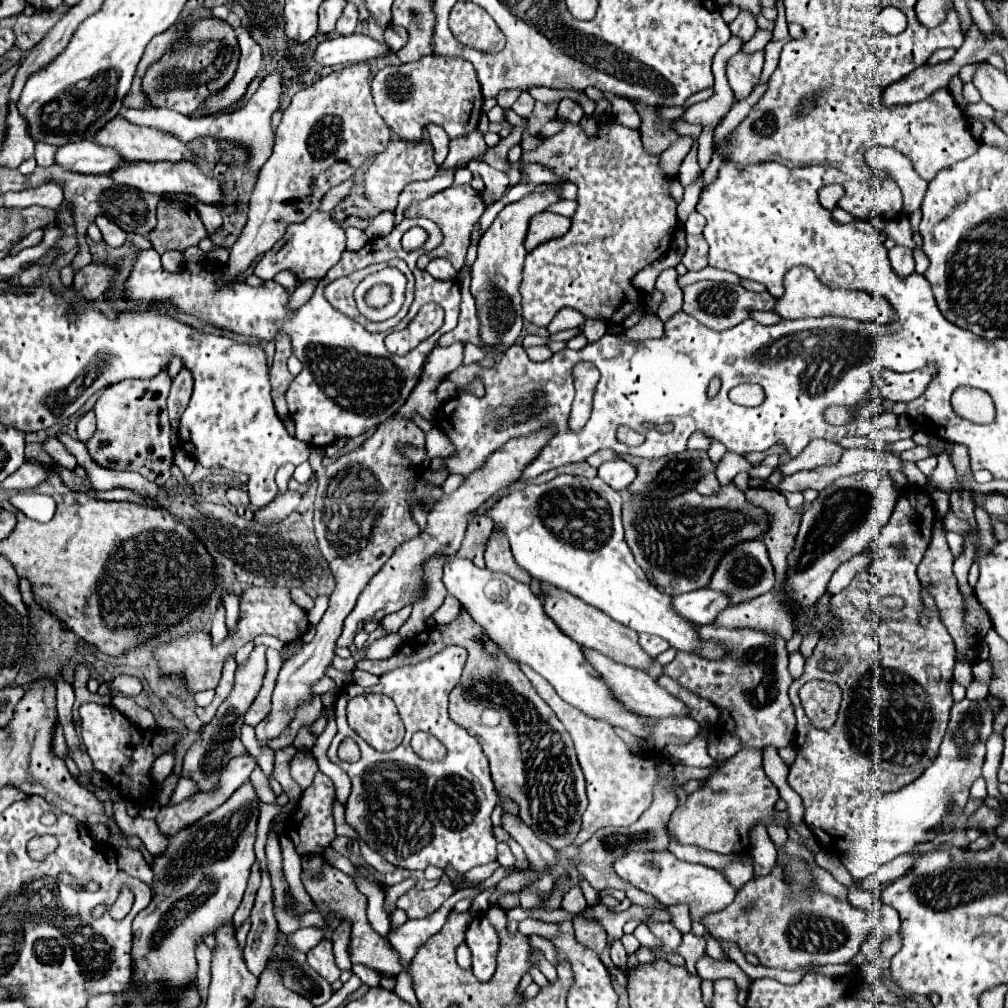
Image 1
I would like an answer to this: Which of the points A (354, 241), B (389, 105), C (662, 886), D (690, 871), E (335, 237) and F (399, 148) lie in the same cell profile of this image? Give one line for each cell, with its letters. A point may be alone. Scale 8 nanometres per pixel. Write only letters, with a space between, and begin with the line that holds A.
A
B
C D
E
F

